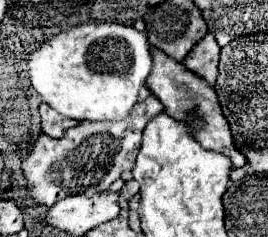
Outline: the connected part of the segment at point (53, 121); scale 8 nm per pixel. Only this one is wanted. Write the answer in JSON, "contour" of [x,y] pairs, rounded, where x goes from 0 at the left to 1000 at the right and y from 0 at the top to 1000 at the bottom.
{"contour":[[[153,439],[153,447],[146,447],[146,473],[153,473],[153,549],[160,549],[175,574],[190,574],[190,582],[228,582],[265,532],[287,523],[280,506],[213,481],[213,473],[205,473],[190,447],[175,447],[175,439]]]}

